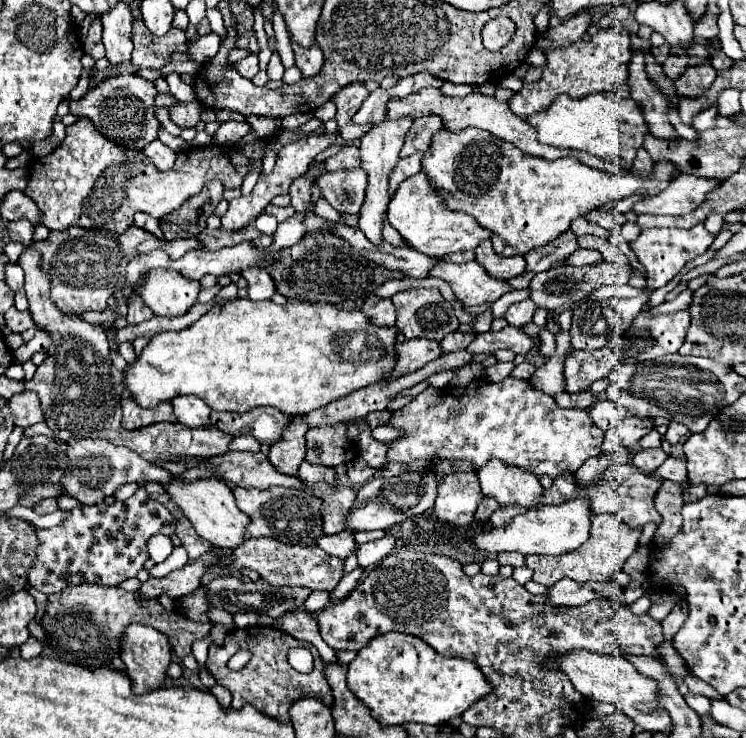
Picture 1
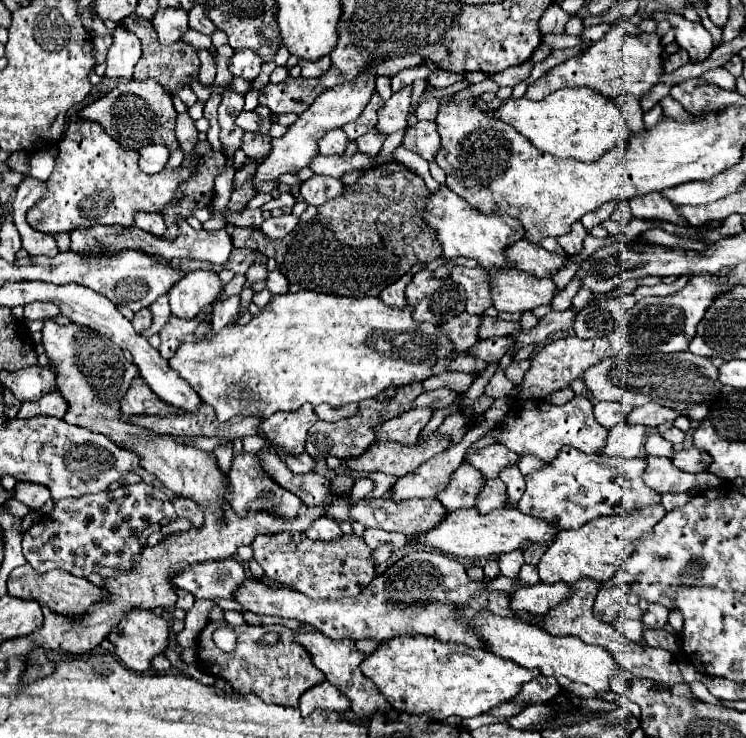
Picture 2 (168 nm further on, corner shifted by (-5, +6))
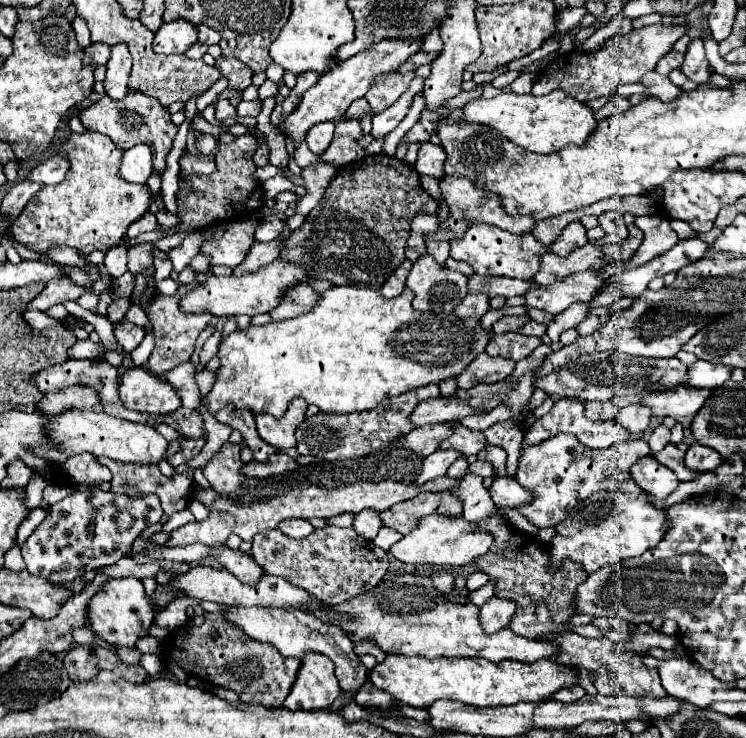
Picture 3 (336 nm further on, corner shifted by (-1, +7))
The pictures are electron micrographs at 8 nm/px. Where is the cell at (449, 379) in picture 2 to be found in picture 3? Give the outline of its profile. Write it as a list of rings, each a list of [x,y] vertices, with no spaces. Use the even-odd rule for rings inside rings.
[[[481,353],[457,377],[457,385],[463,389],[471,389],[479,383],[497,383],[509,377],[513,369],[515,369],[515,361],[503,357],[489,357],[487,353]]]

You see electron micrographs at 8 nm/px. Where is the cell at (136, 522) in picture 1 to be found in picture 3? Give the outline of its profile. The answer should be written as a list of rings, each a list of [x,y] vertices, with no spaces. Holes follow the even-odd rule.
[[[79,489],[63,501],[51,505],[47,517],[23,543],[23,559],[31,575],[49,579],[51,583],[67,583],[129,555],[137,535],[157,523],[163,515],[157,495],[127,497],[105,493],[101,489]]]

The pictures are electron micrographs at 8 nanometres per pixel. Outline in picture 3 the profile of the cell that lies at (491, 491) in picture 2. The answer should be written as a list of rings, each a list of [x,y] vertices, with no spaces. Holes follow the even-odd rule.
[[[495,477],[493,485],[489,487],[489,495],[495,505],[501,507],[519,507],[531,499],[531,493],[527,493],[527,489],[523,489],[513,477]]]

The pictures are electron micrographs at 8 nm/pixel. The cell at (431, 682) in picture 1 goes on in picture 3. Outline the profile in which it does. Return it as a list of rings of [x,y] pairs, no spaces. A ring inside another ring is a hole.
[[[389,653],[383,663],[379,663],[369,673],[371,683],[377,689],[387,691],[399,703],[429,709],[437,699],[461,701],[479,709],[485,707],[505,707],[521,701],[543,701],[555,691],[571,687],[577,683],[577,671],[553,663],[551,659],[539,659],[535,663],[519,661],[487,661],[487,659],[455,659],[455,657],[407,657],[399,653]]]

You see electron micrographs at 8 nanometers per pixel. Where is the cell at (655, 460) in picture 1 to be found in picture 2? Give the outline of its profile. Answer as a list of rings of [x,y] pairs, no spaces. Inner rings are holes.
[[[647,456],[647,470],[643,472],[643,482],[647,482],[647,486],[659,494],[689,492],[691,488],[717,488],[721,484],[721,480],[715,478],[711,472],[683,474],[681,470],[675,470],[669,458],[661,456]]]

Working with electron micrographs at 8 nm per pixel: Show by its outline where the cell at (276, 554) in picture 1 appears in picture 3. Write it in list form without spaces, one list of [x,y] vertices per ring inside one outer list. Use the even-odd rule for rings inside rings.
[[[353,527],[317,529],[305,539],[291,539],[279,529],[267,529],[253,537],[251,555],[269,575],[279,575],[289,583],[307,589],[313,597],[327,605],[339,605],[369,591],[387,573],[387,553],[371,541],[363,541]]]

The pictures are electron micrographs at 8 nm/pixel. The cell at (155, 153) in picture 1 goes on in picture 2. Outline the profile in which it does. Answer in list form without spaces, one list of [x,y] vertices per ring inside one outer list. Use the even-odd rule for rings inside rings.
[[[151,144],[139,150],[139,168],[147,174],[157,174],[165,168],[165,162],[169,158],[169,150],[159,144]]]

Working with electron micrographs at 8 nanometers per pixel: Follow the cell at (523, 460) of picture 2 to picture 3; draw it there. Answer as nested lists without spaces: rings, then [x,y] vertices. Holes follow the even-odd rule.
[[[507,419],[507,421],[499,421],[495,425],[491,425],[489,429],[483,431],[485,439],[491,443],[491,445],[497,445],[501,449],[507,451],[507,474],[510,477],[515,475],[517,471],[517,463],[519,463],[519,455],[523,451],[523,431],[521,427],[517,425],[517,421],[513,419]]]

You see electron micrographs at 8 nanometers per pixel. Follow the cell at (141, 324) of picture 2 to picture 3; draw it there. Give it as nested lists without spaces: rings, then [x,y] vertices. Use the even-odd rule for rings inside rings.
[[[125,323],[123,327],[115,329],[115,337],[119,345],[125,349],[125,353],[131,353],[143,341],[143,335],[145,335],[145,329],[133,323]]]

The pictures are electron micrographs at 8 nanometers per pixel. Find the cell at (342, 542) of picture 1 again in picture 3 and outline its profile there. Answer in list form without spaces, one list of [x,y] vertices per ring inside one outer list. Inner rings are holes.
[[[287,519],[279,523],[279,529],[293,539],[303,539],[315,531],[315,527],[307,519]]]

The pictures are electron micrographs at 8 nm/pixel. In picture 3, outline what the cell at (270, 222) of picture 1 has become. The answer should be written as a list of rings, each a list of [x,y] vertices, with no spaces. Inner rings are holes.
[[[277,215],[263,217],[255,229],[255,239],[257,241],[273,241],[283,233],[283,227],[285,227],[285,223]]]

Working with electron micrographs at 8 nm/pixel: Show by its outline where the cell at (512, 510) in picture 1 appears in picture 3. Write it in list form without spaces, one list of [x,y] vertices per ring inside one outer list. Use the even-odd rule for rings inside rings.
[[[489,445],[487,449],[483,449],[483,453],[477,455],[479,459],[483,461],[489,461],[495,469],[495,477],[507,477],[507,467],[505,467],[505,461],[507,461],[507,455],[501,447],[495,447],[495,445]]]

